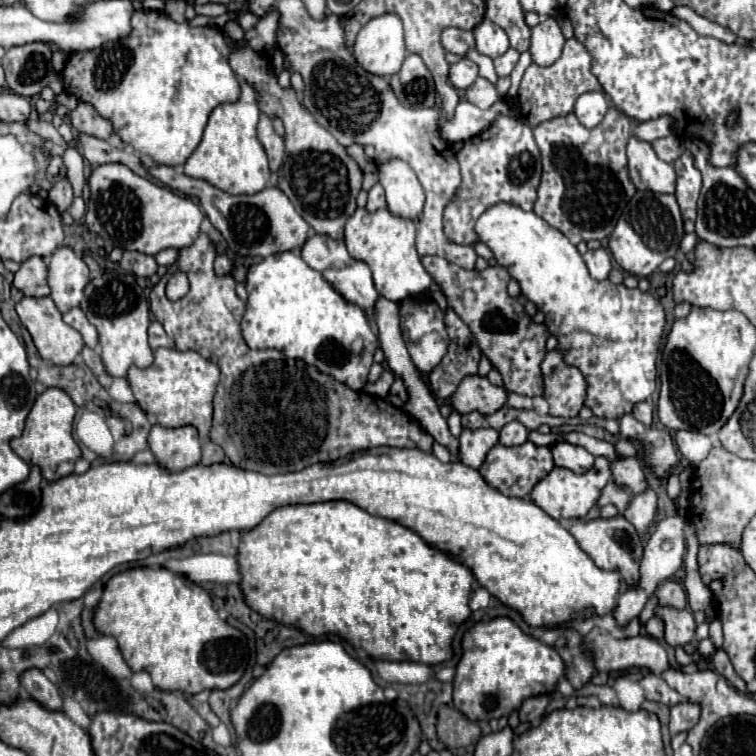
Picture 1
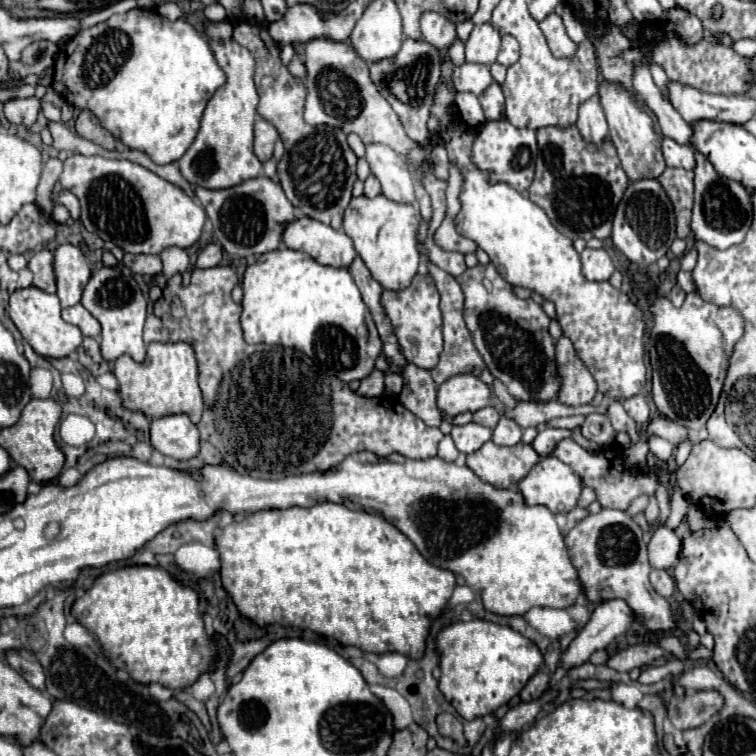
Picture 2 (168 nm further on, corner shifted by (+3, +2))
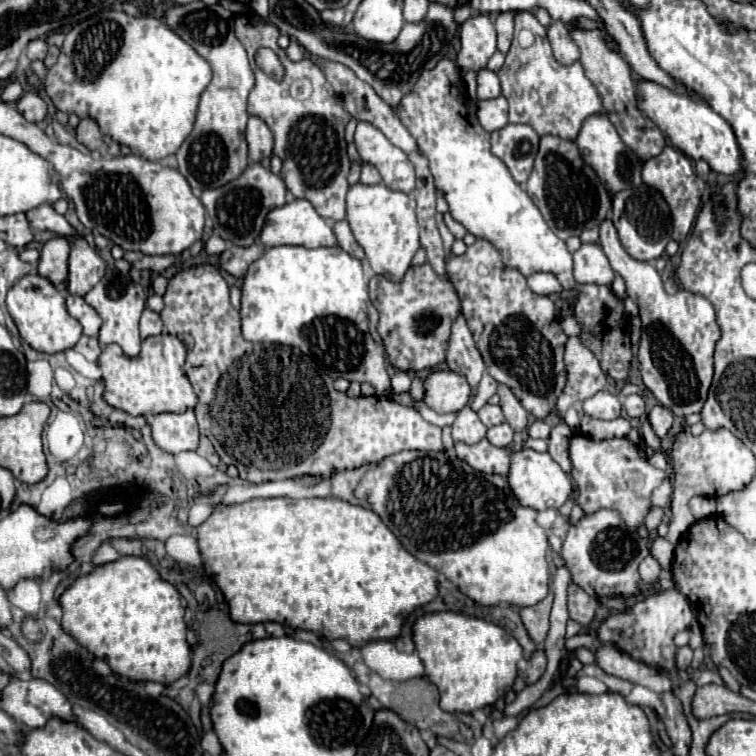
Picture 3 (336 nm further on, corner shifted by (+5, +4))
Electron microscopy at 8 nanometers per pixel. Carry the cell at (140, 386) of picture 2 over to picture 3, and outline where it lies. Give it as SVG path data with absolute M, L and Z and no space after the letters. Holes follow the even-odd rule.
M162 332L158 336L150 336L142 340L142 350L136 358L126 356L120 346L110 344L104 346L98 366L102 370L102 382L104 382L104 394L102 398L118 408L124 410L130 416L154 416L162 412L186 412L188 408L194 408L198 398L188 382L188 378L182 374L182 364L186 360L186 348L184 344L168 334Z

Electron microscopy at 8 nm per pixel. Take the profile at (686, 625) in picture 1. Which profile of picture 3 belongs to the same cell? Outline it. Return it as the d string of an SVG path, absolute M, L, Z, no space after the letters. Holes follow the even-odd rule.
M598 510L580 518L570 530L560 552L564 564L578 584L590 596L634 596L638 586L638 564L648 556L646 540L630 530L614 510Z

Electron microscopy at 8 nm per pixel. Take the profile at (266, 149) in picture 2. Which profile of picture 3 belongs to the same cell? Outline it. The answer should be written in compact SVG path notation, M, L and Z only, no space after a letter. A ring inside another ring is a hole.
M258 116L248 118L248 126L246 126L244 136L246 136L246 142L248 142L250 162L260 162L262 158L272 154L272 146L274 146L272 132L266 126L266 122L260 120Z

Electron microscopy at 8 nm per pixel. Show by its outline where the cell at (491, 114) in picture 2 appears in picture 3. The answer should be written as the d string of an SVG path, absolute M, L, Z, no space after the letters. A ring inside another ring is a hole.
M504 96L478 102L478 122L486 132L500 130L508 124L508 102Z

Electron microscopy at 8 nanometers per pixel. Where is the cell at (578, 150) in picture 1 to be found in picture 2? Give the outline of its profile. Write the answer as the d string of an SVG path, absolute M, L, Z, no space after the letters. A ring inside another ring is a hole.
M576 124L568 126L568 128L556 128L556 126L546 126L546 128L538 128L536 130L538 136L538 156L536 156L536 176L534 182L528 190L528 198L538 204L550 218L550 222L554 224L554 228L568 236L570 240L576 238L608 238L612 232L612 216L616 212L616 204L622 200L622 194L626 192L630 180L626 176L626 172L620 166L620 160L616 156L616 148L610 140L604 140L600 144L592 144L586 142Z

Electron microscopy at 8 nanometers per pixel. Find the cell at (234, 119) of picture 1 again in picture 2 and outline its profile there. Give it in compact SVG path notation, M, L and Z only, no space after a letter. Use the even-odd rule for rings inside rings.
M214 22L204 32L216 56L216 62L226 72L228 80L210 98L204 110L196 140L186 150L186 154L178 160L182 176L190 184L202 186L202 188L232 188L236 184L242 184L244 180L260 176L262 172L262 164L260 160L256 160L256 154L252 152L254 122L258 118L256 114L258 92L252 80L254 60L244 46L232 40L232 30L234 26L230 22Z

